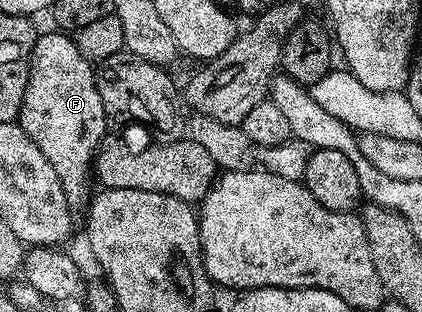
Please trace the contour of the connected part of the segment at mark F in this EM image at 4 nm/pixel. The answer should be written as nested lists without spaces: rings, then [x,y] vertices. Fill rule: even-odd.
[[[43,32],[34,44],[28,87],[18,121],[32,143],[44,151],[44,159],[56,167],[68,203],[71,207],[82,207],[92,196],[92,166],[98,146],[107,136],[108,118],[100,99],[95,66],[78,50],[73,36],[53,32]]]

